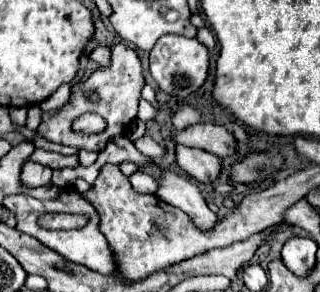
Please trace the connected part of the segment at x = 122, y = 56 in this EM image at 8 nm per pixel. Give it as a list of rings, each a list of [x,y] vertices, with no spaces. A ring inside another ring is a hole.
[[[115,44],[115,46],[111,46],[111,68],[101,68],[101,70],[93,72],[91,78],[87,78],[85,82],[73,84],[69,104],[63,106],[59,112],[55,112],[49,122],[42,122],[37,132],[50,141],[65,142],[67,146],[101,148],[103,150],[103,144],[111,136],[117,136],[119,132],[125,134],[127,124],[131,124],[131,120],[137,118],[137,102],[141,98],[143,84],[145,84],[145,80],[141,74],[141,62],[137,58],[137,52],[133,48],[127,48],[125,44]],[[101,104],[103,104],[103,118],[107,122],[107,128],[103,130],[103,134],[95,134],[95,136],[75,134],[71,130],[73,120],[83,116],[85,112],[99,112]]]

